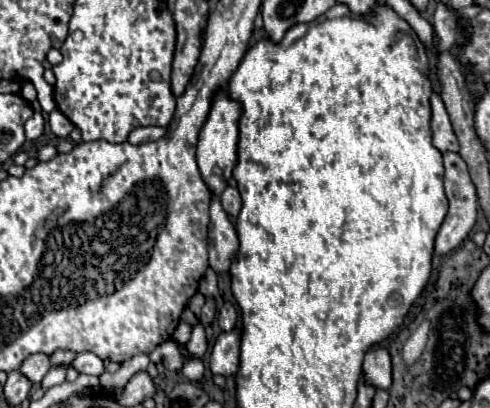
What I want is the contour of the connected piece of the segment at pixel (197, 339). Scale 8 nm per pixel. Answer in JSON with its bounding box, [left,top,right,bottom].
[187,325,207,359]

